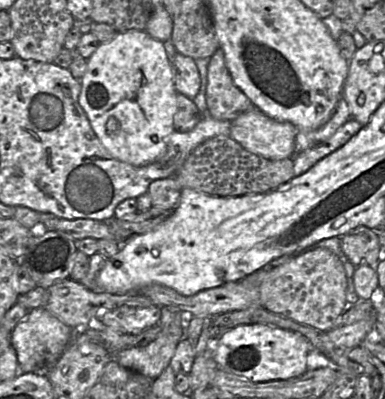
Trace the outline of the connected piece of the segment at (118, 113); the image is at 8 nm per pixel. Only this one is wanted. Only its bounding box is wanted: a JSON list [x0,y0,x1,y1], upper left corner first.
[79,30,177,166]

